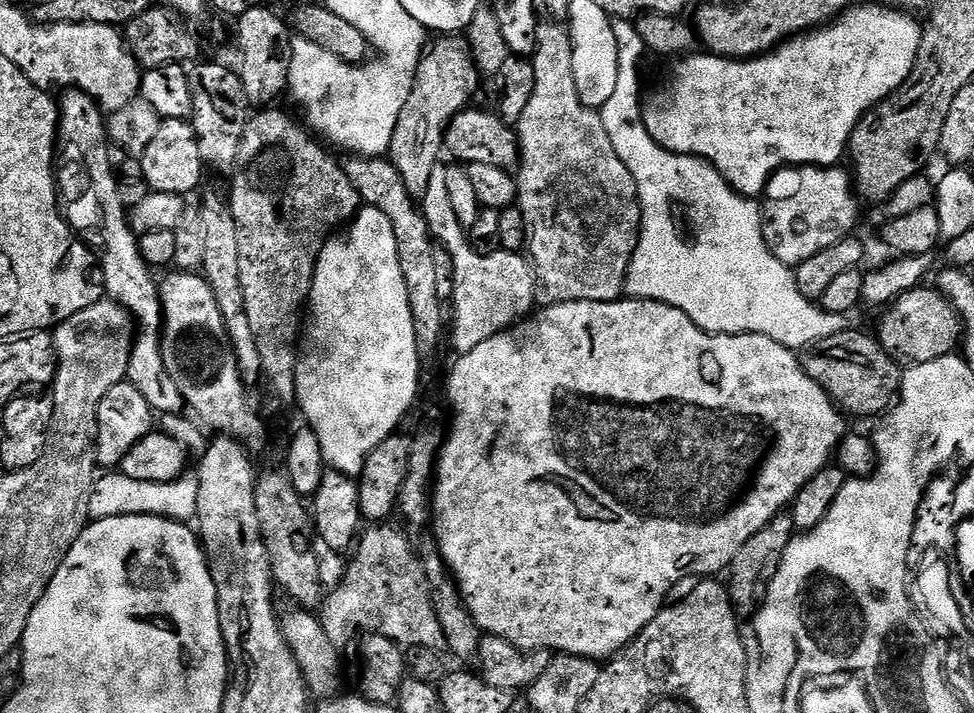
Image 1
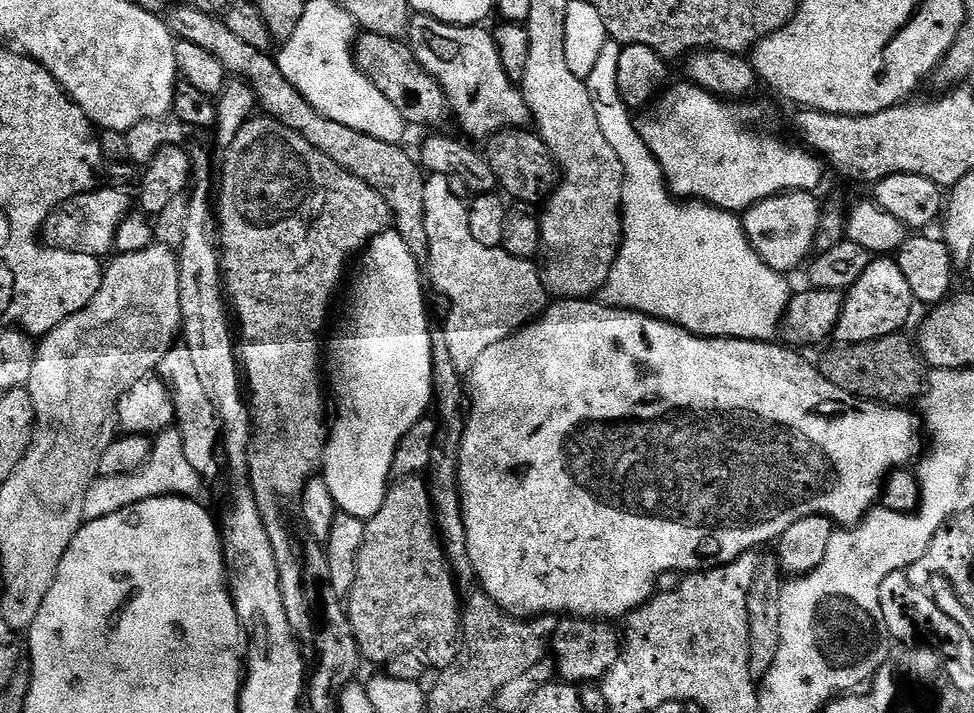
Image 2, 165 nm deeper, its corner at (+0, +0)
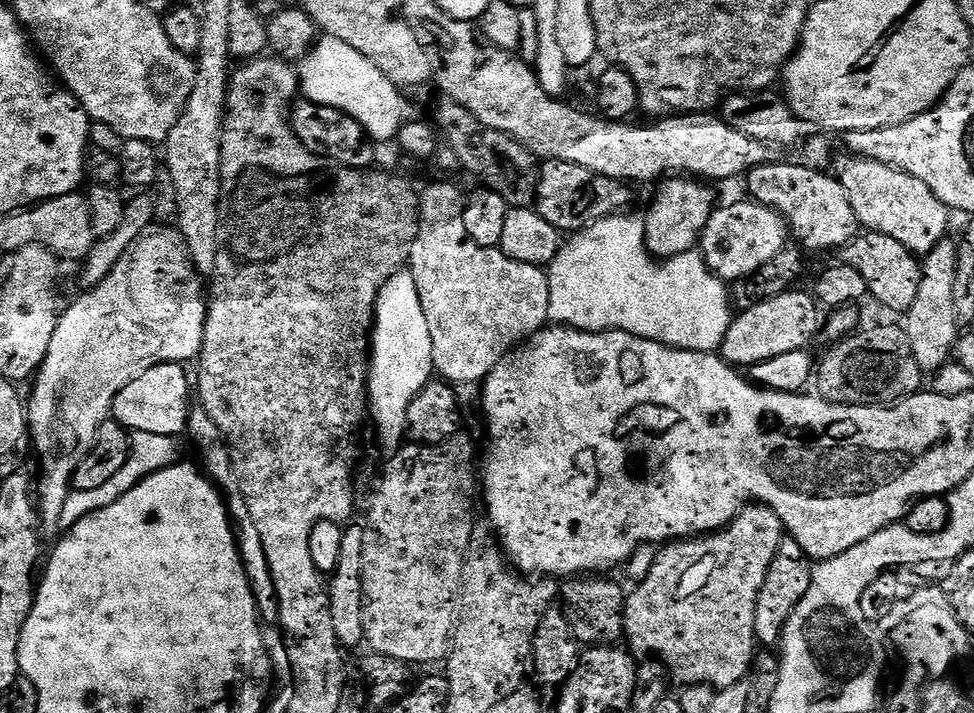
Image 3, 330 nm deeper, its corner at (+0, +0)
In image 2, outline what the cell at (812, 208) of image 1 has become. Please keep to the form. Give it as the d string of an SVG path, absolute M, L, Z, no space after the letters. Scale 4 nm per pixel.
M781 192L743 213L744 233L766 266L781 274L789 274L813 255L822 211L821 201L816 201L816 198L811 192Z

